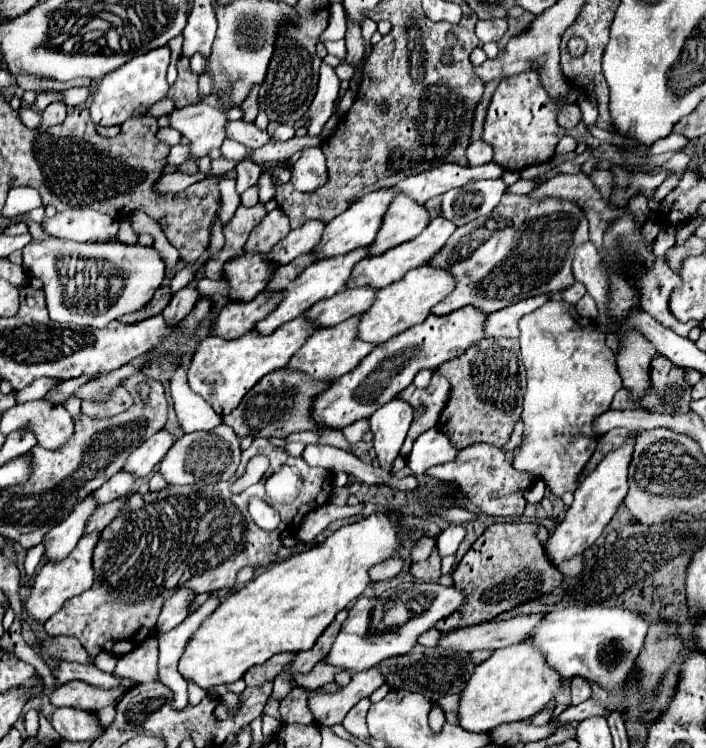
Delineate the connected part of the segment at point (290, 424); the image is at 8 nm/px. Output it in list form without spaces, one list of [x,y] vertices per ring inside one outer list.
[[[285,367],[281,371],[271,371],[257,383],[257,387],[253,387],[253,391],[249,391],[249,395],[245,395],[241,407],[225,415],[223,423],[233,427],[241,439],[245,435],[285,439],[293,431],[321,431],[323,427],[313,423],[313,411],[309,411],[309,403],[313,403],[313,395],[319,395],[329,387],[331,383],[309,383],[305,375],[297,375],[297,371],[285,371]]]

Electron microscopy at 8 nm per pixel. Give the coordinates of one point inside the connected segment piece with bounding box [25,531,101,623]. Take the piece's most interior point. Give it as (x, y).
(56, 582)

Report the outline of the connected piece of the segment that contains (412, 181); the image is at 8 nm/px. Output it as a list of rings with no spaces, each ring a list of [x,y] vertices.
[[[493,161],[479,167],[461,167],[457,163],[441,163],[433,169],[415,173],[399,181],[395,187],[401,189],[401,193],[411,197],[413,201],[423,205],[427,203],[427,199],[443,195],[449,189],[463,187],[479,179],[501,179],[503,173],[505,173],[505,167]]]

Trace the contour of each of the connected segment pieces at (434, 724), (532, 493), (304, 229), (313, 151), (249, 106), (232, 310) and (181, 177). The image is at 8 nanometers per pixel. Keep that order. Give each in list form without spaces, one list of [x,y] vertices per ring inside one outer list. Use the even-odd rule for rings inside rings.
[[[433,707],[429,713],[429,725],[433,731],[441,731],[441,727],[445,725],[445,711],[441,711],[441,707]]]
[[[535,481],[529,491],[525,491],[525,499],[527,503],[539,503],[543,499],[543,493],[545,493],[545,483],[543,481]]]
[[[307,221],[305,225],[293,229],[283,241],[279,241],[269,253],[267,259],[275,261],[277,265],[287,265],[291,263],[295,257],[299,257],[305,251],[311,251],[313,245],[317,245],[321,241],[323,229],[327,223],[323,221]]]
[[[305,147],[295,163],[289,165],[291,171],[291,185],[297,191],[309,193],[321,187],[327,181],[327,167],[325,155],[321,147]]]
[[[253,87],[253,95],[249,95],[249,99],[245,99],[245,103],[241,103],[241,111],[245,113],[243,115],[243,121],[247,121],[247,123],[253,123],[255,121],[255,117],[257,117],[257,87]]]
[[[263,291],[255,299],[247,301],[229,301],[219,317],[213,323],[213,333],[225,339],[235,339],[249,329],[255,327],[257,321],[265,319],[273,307],[277,307],[277,299],[281,299],[281,291]]]
[[[199,171],[197,175],[187,175],[187,173],[167,173],[167,175],[161,175],[153,189],[159,193],[159,195],[165,195],[165,193],[179,193],[179,191],[185,191],[189,185],[193,185],[195,181],[201,181],[205,179],[205,175]]]

